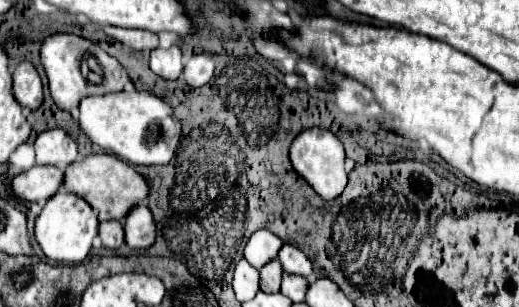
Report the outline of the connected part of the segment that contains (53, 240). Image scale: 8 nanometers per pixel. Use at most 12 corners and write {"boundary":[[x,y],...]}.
{"boundary":[[61,189],[35,219],[35,241],[59,265],[81,263],[97,213]]}

